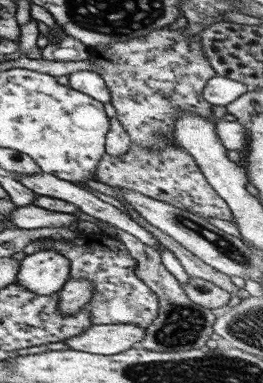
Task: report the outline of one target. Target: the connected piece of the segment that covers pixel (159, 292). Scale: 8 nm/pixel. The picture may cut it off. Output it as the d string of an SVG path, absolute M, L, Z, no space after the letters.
M114 226L108 227L116 233L118 238L128 249L130 257L136 260L134 274L150 291L156 294L158 300L158 315L156 319L146 327L146 336L136 343L136 347L148 349L148 351L160 351L160 353L172 353L172 351L190 351L200 349L210 339L213 333L212 325L215 319L215 311L192 304L184 293L182 286L167 271L160 261L159 252L148 245L144 245L129 233Z

